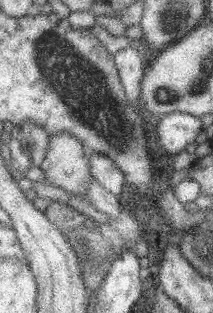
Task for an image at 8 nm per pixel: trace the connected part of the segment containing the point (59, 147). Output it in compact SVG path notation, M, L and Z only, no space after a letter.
M67 132L48 136L44 160L40 164L44 180L69 194L86 198L89 174L89 153Z

